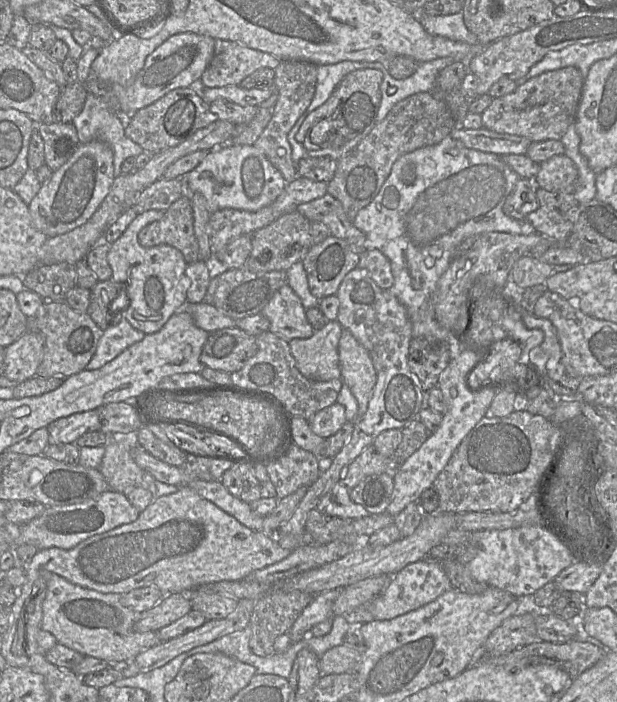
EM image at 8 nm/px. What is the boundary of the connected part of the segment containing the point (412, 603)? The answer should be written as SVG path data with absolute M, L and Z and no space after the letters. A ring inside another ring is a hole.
M420 560L392 576L386 589L370 603L373 620L390 620L429 604L451 590L451 583L438 561Z

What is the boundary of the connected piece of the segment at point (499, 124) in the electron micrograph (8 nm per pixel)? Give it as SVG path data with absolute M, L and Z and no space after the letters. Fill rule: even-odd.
M568 66L518 83L514 92L493 99L481 114L482 126L497 133L522 136L531 142L560 140L576 119L584 83L581 72Z

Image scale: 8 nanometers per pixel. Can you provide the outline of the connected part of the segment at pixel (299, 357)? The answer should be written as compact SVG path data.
M337 320L328 321L312 337L289 342L296 367L303 376L316 381L341 379L338 345L342 331Z

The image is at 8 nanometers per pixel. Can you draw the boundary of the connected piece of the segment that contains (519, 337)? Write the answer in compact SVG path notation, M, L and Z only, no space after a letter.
M490 295L473 300L470 305L470 322L466 331L460 336L463 348L478 350L490 347L492 343L502 338L510 338L521 345L522 354L518 363L530 367L529 354L531 350L541 345L544 333L536 332L539 329L527 328L521 318L518 307L501 295Z

